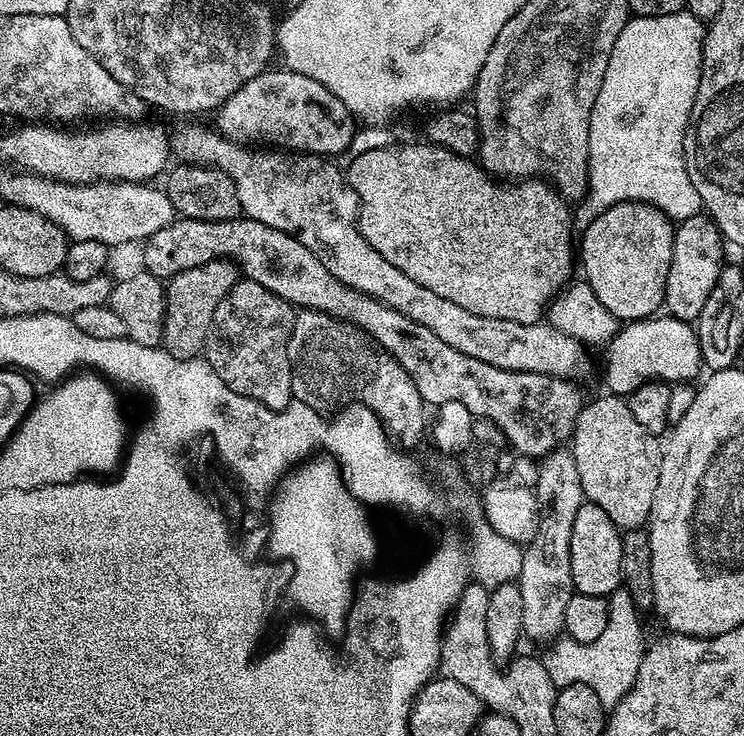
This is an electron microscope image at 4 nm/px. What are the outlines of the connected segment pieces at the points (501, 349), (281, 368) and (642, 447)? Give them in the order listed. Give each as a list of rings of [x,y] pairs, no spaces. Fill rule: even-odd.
[[[215,127],[209,128],[188,128],[180,136],[180,141],[175,141],[174,148],[180,151],[179,159],[186,164],[208,164],[211,168],[217,168],[226,173],[234,182],[234,186],[238,186],[238,202],[240,203],[241,213],[249,220],[258,220],[266,226],[274,226],[274,230],[282,230],[286,234],[290,234],[298,242],[302,242],[302,246],[306,246],[306,250],[310,250],[320,259],[322,266],[326,266],[326,270],[330,270],[330,274],[334,274],[334,278],[338,278],[348,288],[358,290],[362,294],[366,294],[370,298],[377,300],[379,304],[390,306],[394,310],[398,310],[398,314],[406,314],[406,318],[410,318],[414,322],[418,322],[418,326],[426,326],[426,330],[430,330],[434,334],[438,334],[438,338],[442,338],[442,342],[446,342],[446,346],[454,346],[454,350],[462,350],[462,354],[470,354],[470,358],[478,358],[482,362],[486,362],[492,366],[498,366],[507,372],[533,372],[534,374],[542,374],[543,376],[557,376],[560,379],[572,378],[572,375],[579,372],[584,358],[585,347],[583,344],[573,337],[560,332],[560,330],[552,327],[547,322],[539,324],[523,324],[522,322],[510,322],[506,318],[482,318],[478,314],[470,314],[470,310],[462,310],[462,306],[454,306],[454,302],[446,302],[446,298],[434,294],[434,290],[426,290],[426,286],[418,286],[418,282],[414,282],[414,278],[410,278],[410,274],[402,274],[402,270],[398,270],[398,266],[390,266],[390,262],[386,262],[386,258],[382,258],[382,254],[378,254],[378,250],[374,250],[374,246],[370,246],[370,242],[366,242],[366,238],[360,232],[358,227],[358,205],[356,203],[356,195],[354,190],[347,182],[345,173],[335,168],[335,163],[329,162],[325,157],[314,156],[311,154],[291,154],[280,150],[253,150],[248,146],[235,144],[232,140],[227,140],[221,132]]]
[[[240,278],[214,312],[208,339],[203,346],[208,365],[222,382],[226,382],[226,386],[230,386],[230,390],[281,412],[294,400],[288,343],[295,324],[293,305],[266,290],[266,286]]]
[[[603,395],[581,408],[570,437],[570,451],[578,469],[578,478],[585,499],[601,506],[618,528],[643,527],[651,517],[664,446],[655,433],[643,429],[635,421],[623,397]]]

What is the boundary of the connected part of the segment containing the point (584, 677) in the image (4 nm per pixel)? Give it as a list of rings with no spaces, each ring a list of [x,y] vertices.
[[[616,599],[611,601],[610,631],[608,635],[598,638],[598,642],[583,644],[560,638],[547,649],[552,656],[552,668],[548,673],[557,689],[571,684],[585,684],[596,691],[605,709],[611,710],[634,686],[638,678],[638,666],[646,651],[646,639],[644,640],[644,632],[640,629],[641,613],[635,604],[623,602]]]

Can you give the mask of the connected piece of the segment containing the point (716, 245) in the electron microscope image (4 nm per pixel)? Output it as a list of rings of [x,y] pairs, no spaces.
[[[704,214],[679,221],[675,229],[674,254],[670,262],[670,274],[666,278],[664,295],[666,312],[679,320],[695,322],[702,314],[702,306],[706,306],[706,298],[710,298],[710,290],[714,290],[714,282],[718,282],[725,267],[726,244],[716,223]]]

